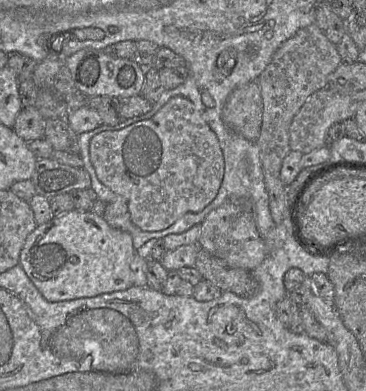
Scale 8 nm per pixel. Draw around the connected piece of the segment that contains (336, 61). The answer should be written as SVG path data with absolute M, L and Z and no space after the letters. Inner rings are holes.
M313 23L299 29L275 51L270 63L258 77L263 103L262 124L256 145L263 170L269 208L275 224L288 216L288 195L280 179L283 159L291 151L289 128L294 116L314 92L326 87L327 77L341 64L336 45Z

